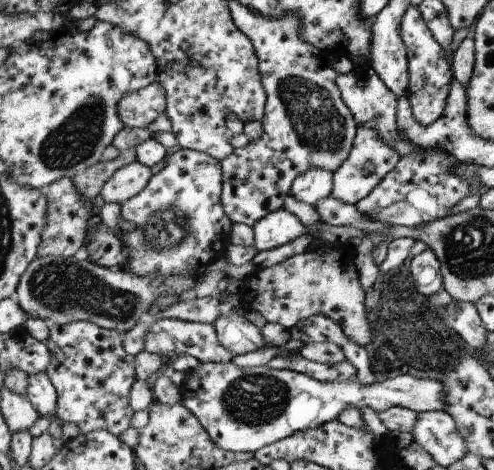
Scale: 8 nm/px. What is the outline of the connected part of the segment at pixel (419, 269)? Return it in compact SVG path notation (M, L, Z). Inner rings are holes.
M431 248L410 259L408 265L418 291L429 296L444 288L442 264Z

